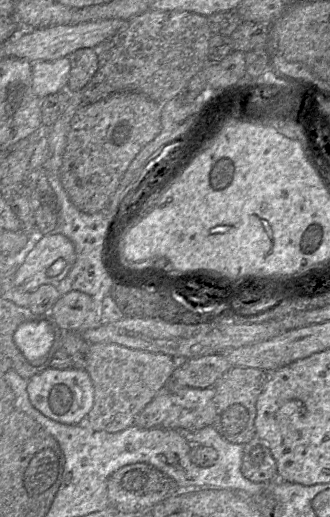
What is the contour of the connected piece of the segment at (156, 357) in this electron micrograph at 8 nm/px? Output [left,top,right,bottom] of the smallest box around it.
[85,343,178,432]

